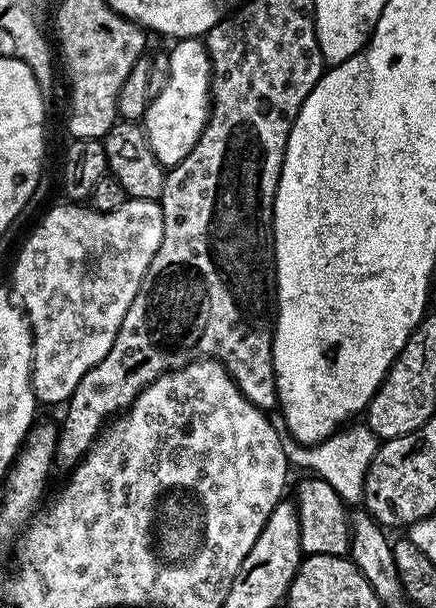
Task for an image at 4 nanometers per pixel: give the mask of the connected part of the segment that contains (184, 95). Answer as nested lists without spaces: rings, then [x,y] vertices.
[[[185,37],[174,42],[169,49],[169,83],[161,92],[154,94],[142,126],[147,133],[153,153],[165,167],[174,167],[193,151],[201,131],[205,131],[207,118],[211,112],[211,56],[202,40]]]

